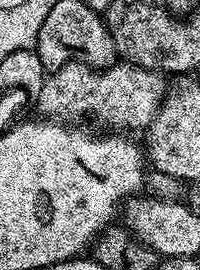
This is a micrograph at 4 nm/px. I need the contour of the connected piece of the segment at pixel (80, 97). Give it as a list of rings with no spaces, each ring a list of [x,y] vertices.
[[[82,60],[64,63],[60,69],[50,72],[39,89],[35,109],[44,118],[72,119],[71,117],[97,117],[98,121],[113,131],[132,131],[131,129],[146,130],[161,107],[162,101],[168,94],[166,78],[157,71],[150,71],[148,67],[139,66],[132,61],[118,61],[109,67],[98,68]]]

